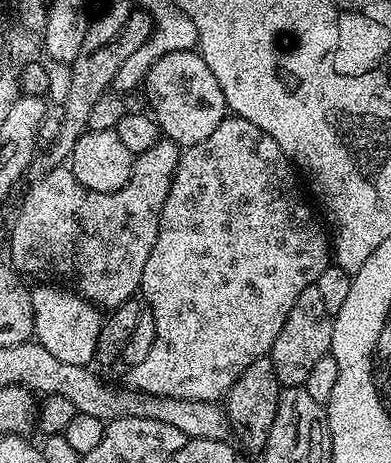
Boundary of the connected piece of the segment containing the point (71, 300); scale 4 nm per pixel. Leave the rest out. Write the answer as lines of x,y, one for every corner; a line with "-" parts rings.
65,288
32,289
33,335
36,343
51,350
59,362
71,362
71,366
89,366
95,360
95,342
99,342
103,312
96,304
78,296
76,291

